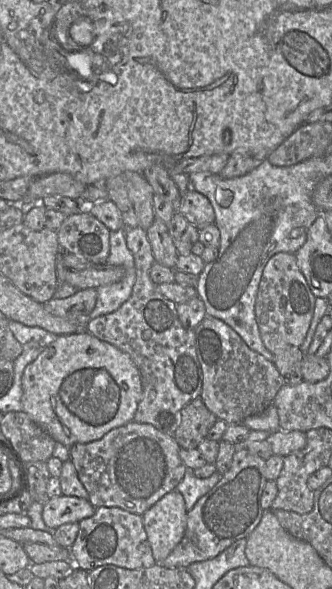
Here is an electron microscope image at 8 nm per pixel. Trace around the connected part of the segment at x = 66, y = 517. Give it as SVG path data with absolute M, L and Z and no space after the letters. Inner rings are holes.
M60 495L43 503L42 519L48 530L54 530L60 525L78 523L92 516L95 509L85 498Z

